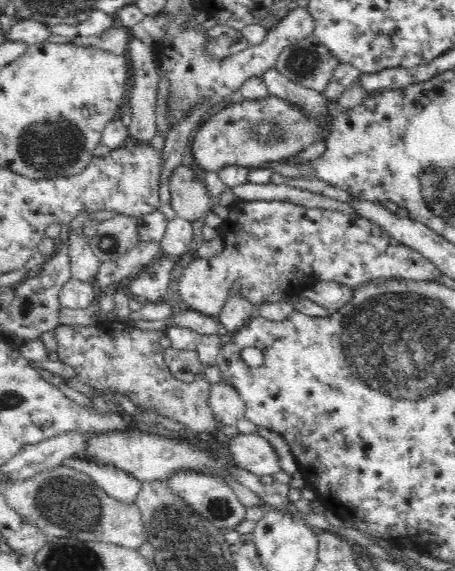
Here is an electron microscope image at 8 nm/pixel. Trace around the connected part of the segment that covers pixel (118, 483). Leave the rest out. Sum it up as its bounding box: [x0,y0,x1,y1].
[62,455,143,505]

